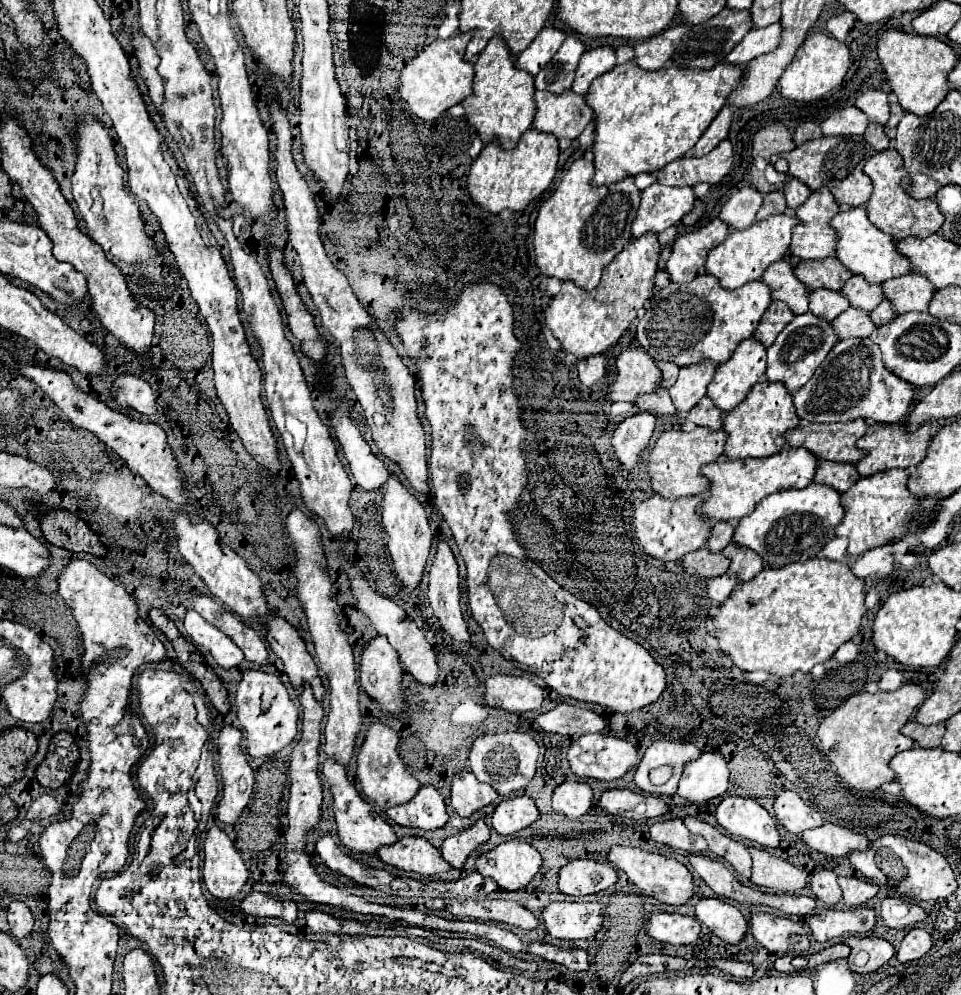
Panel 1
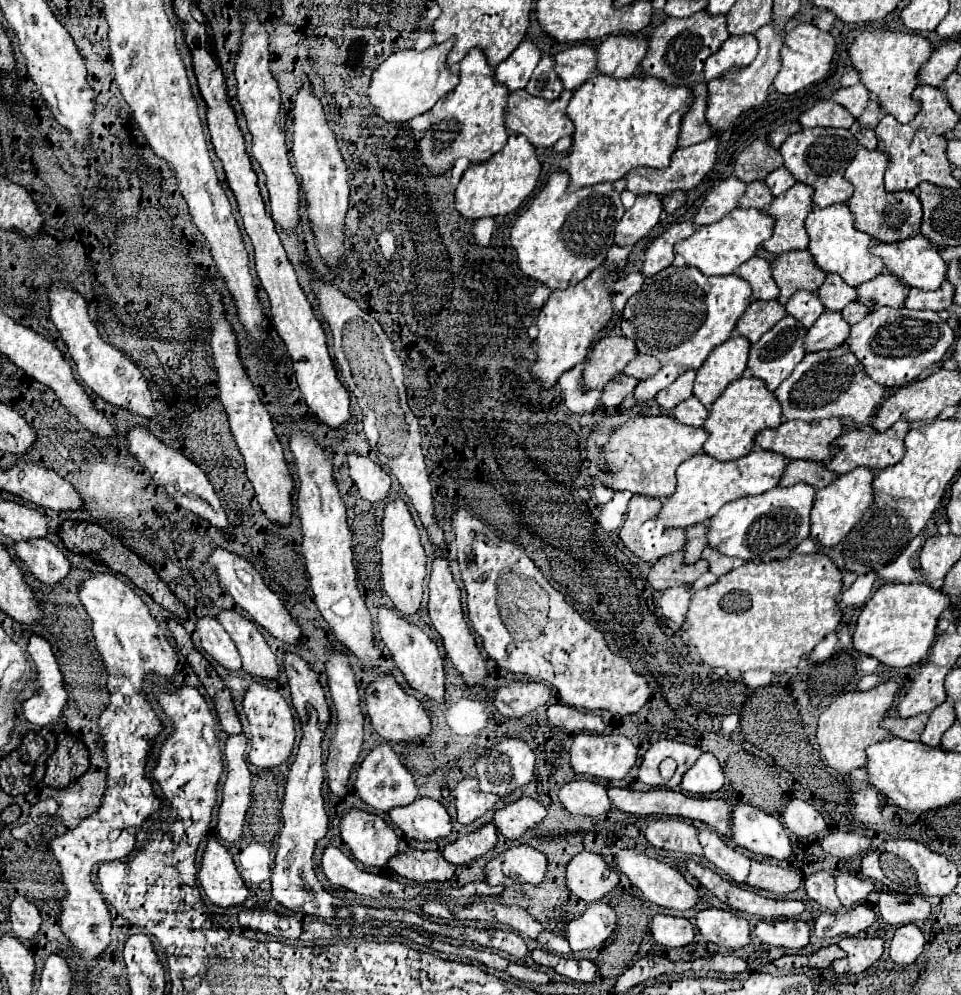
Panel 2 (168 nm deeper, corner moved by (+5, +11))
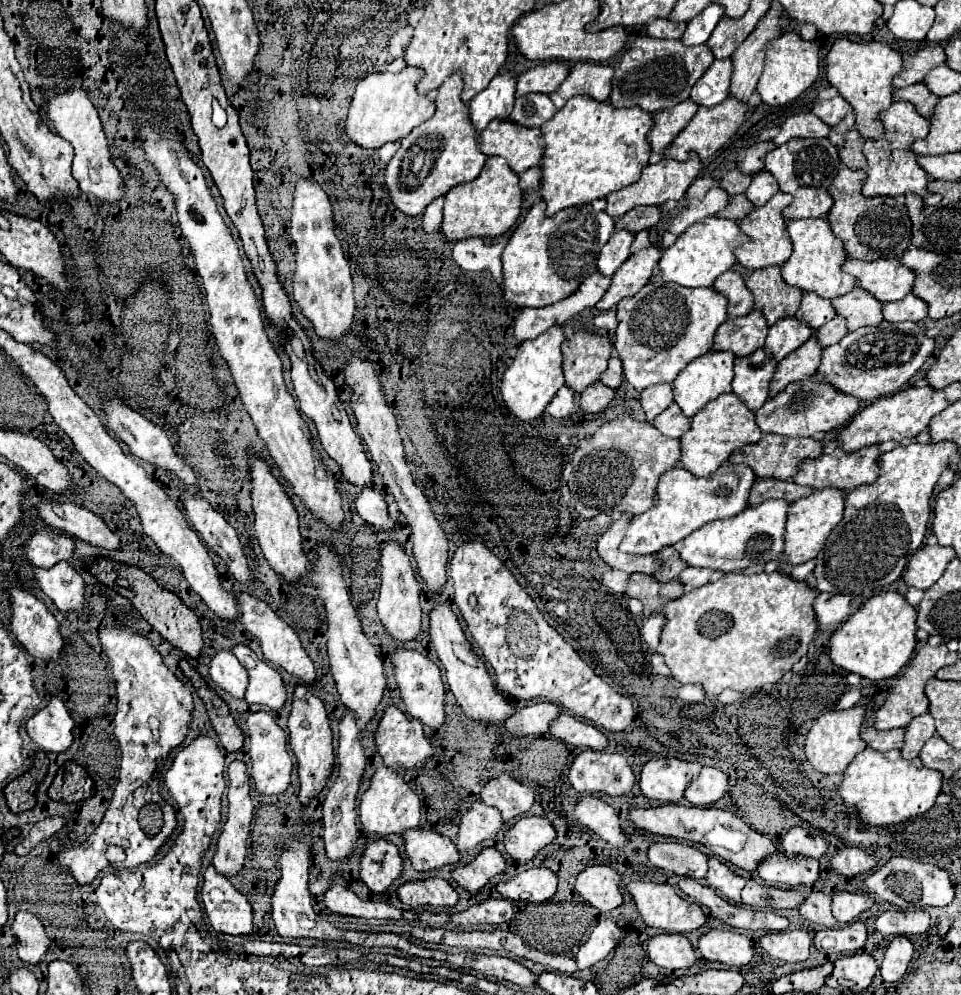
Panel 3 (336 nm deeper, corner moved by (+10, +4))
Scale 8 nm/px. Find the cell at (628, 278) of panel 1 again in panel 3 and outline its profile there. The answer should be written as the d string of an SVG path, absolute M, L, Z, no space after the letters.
M552 325L536 339L528 339L518 347L514 363L506 369L502 377L502 397L512 415L522 421L536 419L542 415L546 405L552 401L556 391L564 385L564 355L560 345L566 341L566 333L562 325Z

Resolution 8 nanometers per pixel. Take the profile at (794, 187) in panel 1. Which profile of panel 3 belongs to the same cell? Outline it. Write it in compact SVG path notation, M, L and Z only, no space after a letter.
M760 171L754 181L750 183L750 187L746 189L746 197L756 205L766 205L776 193L780 191L780 187L776 185L776 179L768 173L768 171Z

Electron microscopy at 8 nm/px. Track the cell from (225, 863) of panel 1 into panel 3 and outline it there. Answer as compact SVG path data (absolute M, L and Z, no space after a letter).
M208 865L204 871L202 903L216 931L230 935L248 935L252 931L252 907L248 899L234 889L228 877L216 873L214 865Z

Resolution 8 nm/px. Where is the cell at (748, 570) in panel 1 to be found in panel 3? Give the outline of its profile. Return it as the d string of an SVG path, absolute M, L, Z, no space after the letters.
M686 567L680 573L680 581L684 585L690 585L690 587L702 587L702 585L706 585L712 579L712 575L714 575L712 569L692 569L692 567Z

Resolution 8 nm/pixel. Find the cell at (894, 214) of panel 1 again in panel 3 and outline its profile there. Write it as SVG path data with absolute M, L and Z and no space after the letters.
M846 165L840 167L836 179L828 187L828 193L834 197L834 207L828 213L830 227L832 227L834 235L846 245L848 257L864 259L864 261L874 261L874 259L880 259L880 257L886 257L886 259L900 257L900 253L908 251L910 233L912 233L912 223L910 223L910 217L908 217L908 211L906 211L906 205L904 205L904 197L896 197L896 199L894 197L870 197L868 199L868 197L862 195L864 177L866 177L866 173L862 169L850 169Z

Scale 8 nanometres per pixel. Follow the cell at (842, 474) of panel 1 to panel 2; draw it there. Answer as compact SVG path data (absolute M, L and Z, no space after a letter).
M793 460L787 462L779 486L793 486L799 482L805 482L813 488L825 488L827 484L831 484L835 480L835 474L829 474L829 470L823 468L823 464L819 462L805 462L805 460Z

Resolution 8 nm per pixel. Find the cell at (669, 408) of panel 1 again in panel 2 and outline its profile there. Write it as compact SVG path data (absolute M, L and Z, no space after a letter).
M615 376L613 380L607 382L607 386L603 388L603 396L601 396L601 404L607 408L615 408L619 406L629 394L633 394L637 386L637 378L629 378L629 376Z

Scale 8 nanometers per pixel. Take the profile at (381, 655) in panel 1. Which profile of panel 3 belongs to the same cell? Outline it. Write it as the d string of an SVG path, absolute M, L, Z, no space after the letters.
M398 707L384 709L374 741L384 765L394 769L416 769L432 755L432 747L424 735L424 725L412 723Z

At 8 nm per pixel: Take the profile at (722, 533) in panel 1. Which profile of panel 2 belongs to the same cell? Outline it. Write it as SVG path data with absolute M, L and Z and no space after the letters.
M705 524L687 528L685 536L687 536L687 544L683 548L683 562L695 564L703 552L703 548L705 548Z

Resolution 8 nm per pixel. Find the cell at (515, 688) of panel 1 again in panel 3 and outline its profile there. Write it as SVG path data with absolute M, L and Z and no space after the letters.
M538 701L538 703L518 707L514 717L508 717L504 727L512 735L532 735L532 733L540 735L540 733L548 731L550 721L556 719L558 715L560 715L560 711L554 703Z

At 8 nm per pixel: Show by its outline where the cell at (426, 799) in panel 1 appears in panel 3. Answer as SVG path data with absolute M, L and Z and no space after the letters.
M408 829L402 833L404 849L416 871L428 871L458 861L456 845L432 829Z

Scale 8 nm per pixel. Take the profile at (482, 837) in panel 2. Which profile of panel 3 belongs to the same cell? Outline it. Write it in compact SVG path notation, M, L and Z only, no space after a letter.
M482 849L468 865L456 865L452 869L452 879L468 889L472 895L478 893L496 873L502 873L506 867L504 857L494 849Z

